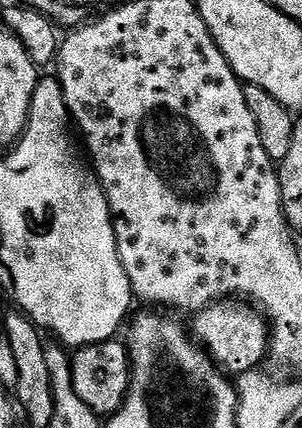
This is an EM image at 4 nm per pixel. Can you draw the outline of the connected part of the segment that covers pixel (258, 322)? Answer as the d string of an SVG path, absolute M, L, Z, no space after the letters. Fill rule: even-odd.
M223 299L193 314L192 336L209 353L215 365L227 375L247 373L259 368L268 357L270 327L253 305L241 299Z

